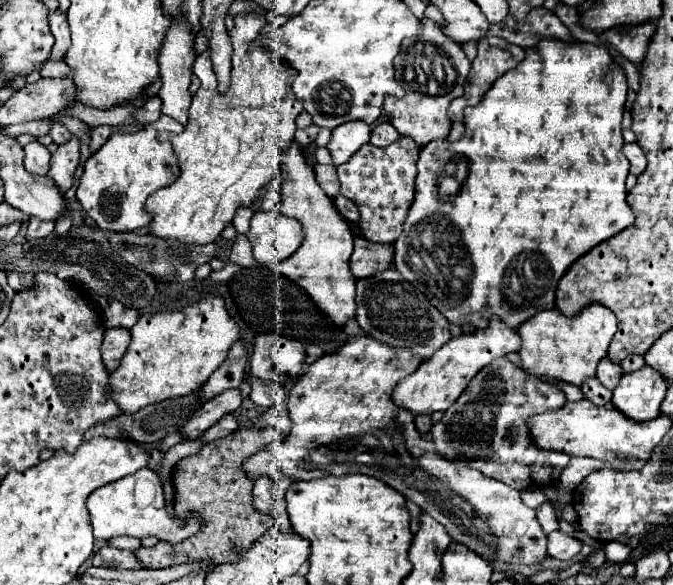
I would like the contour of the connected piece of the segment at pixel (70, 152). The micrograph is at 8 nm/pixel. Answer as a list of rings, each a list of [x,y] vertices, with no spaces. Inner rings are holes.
[[[72,136],[66,144],[58,146],[58,150],[52,154],[52,168],[48,176],[56,182],[60,192],[66,192],[72,188],[72,174],[78,166],[80,158],[80,138]]]

